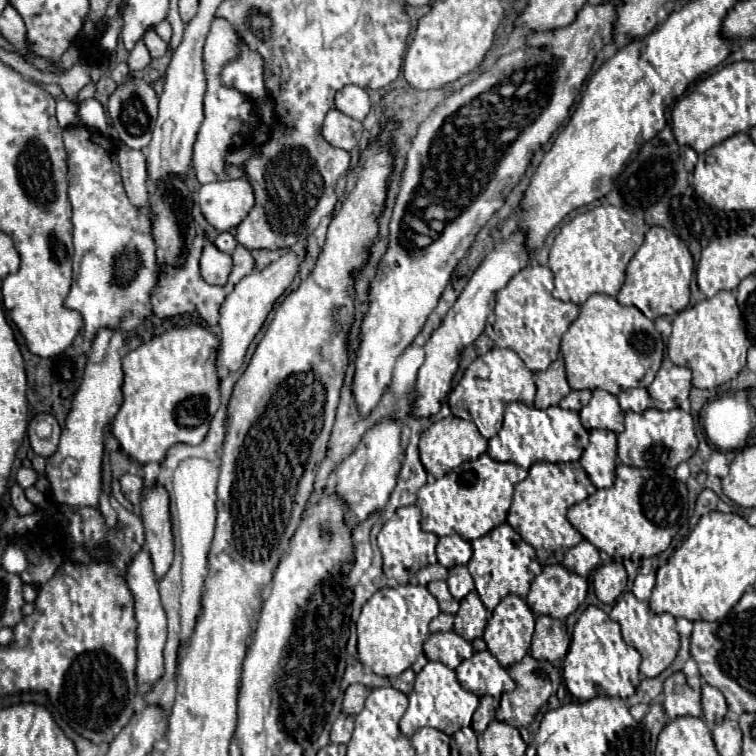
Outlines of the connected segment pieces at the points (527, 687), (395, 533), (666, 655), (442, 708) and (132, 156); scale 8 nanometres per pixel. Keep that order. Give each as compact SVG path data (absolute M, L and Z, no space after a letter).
M527 654L519 664L513 664L509 668L509 676L515 680L517 686L511 694L503 694L495 718L515 728L527 727L533 721L533 716L539 712L539 708L549 700L549 696L557 692L561 684L561 675L550 662L535 660Z
M403 506L393 514L391 520L385 522L385 526L381 528L381 532L377 536L377 546L383 554L383 574L387 578L395 578L399 584L407 584L409 578L417 570L437 562L437 556L435 556L437 536L423 532L419 518L421 518L421 512L417 506Z
M655 572L651 574L639 574L635 578L633 584L633 594L625 592L613 606L611 610L611 620L615 620L621 626L621 636L623 640L637 648L641 654L641 674L647 678L655 678L659 676L677 656L679 650L679 634L675 630L675 618L671 614L653 614L649 610L649 602L641 602L641 600L649 600L651 590L655 584Z
M427 662L425 668L417 674L413 692L409 694L409 708L399 720L399 730L411 738L419 728L431 726L435 730L441 730L453 736L453 732L471 724L471 716L477 704L479 704L479 698L473 692L467 692L461 688L461 684L455 678L455 670L447 668L441 662Z
M121 144L119 152L117 152L117 160L119 160L119 168L121 168L123 186L125 186L125 192L131 200L131 204L135 204L137 208L147 206L149 204L149 198L147 198L147 164L145 164L143 152L127 148L125 144Z

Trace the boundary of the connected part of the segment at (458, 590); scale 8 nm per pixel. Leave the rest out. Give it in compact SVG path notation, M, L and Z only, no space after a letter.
M455 566L449 570L447 586L449 586L449 592L453 594L453 598L457 598L457 600L465 598L475 588L473 578L465 566Z

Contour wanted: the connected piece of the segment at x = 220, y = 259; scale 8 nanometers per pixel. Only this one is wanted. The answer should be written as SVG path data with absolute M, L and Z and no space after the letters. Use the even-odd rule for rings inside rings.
M211 242L205 244L201 260L199 260L199 270L201 270L201 276L203 276L205 282L223 286L227 282L227 278L229 278L231 268L233 268L233 264L231 264L229 254L219 252L215 248L215 244L211 244Z

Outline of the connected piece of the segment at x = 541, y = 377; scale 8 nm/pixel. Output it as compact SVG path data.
M558 358L551 363L547 370L535 374L535 384L537 384L537 398L535 398L535 408L547 410L549 406L555 406L565 398L571 388L568 384L564 361Z

